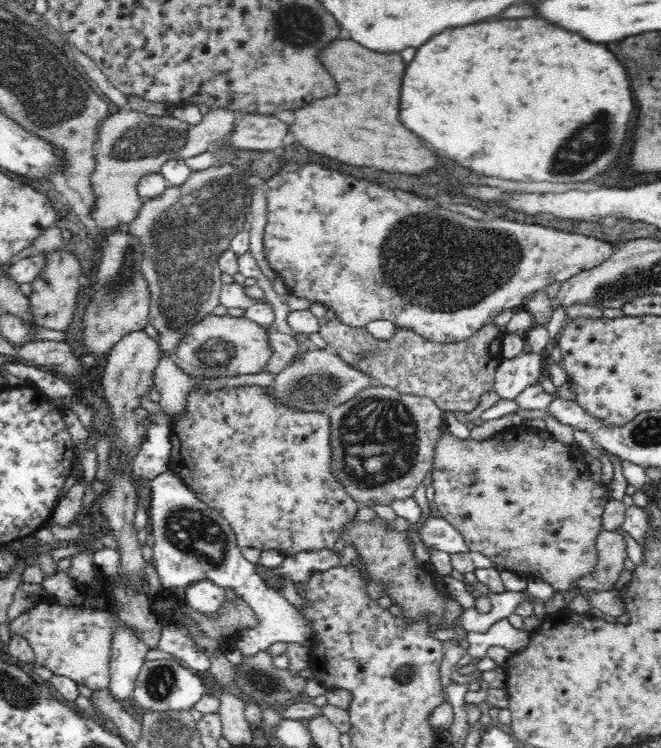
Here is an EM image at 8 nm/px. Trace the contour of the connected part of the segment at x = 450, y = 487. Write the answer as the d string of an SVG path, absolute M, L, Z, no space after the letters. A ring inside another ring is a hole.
M526 422L485 440L456 438L447 425L440 430L429 471L436 514L460 533L469 550L482 554L495 566L540 577L555 591L576 588L571 584L573 579L588 572L596 562L594 538L603 529L601 515L610 496L607 486L592 480L593 474L575 446L564 445L554 437L537 432ZM468 468L478 470L476 480L466 476Z

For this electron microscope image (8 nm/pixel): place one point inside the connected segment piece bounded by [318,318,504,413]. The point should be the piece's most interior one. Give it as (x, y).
(454, 375)

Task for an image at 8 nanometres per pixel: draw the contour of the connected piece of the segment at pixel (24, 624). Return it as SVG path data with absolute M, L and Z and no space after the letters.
M42 602L10 622L10 631L23 634L32 647L33 661L47 666L88 688L106 688L111 683L109 668L112 612L66 608L56 602Z

